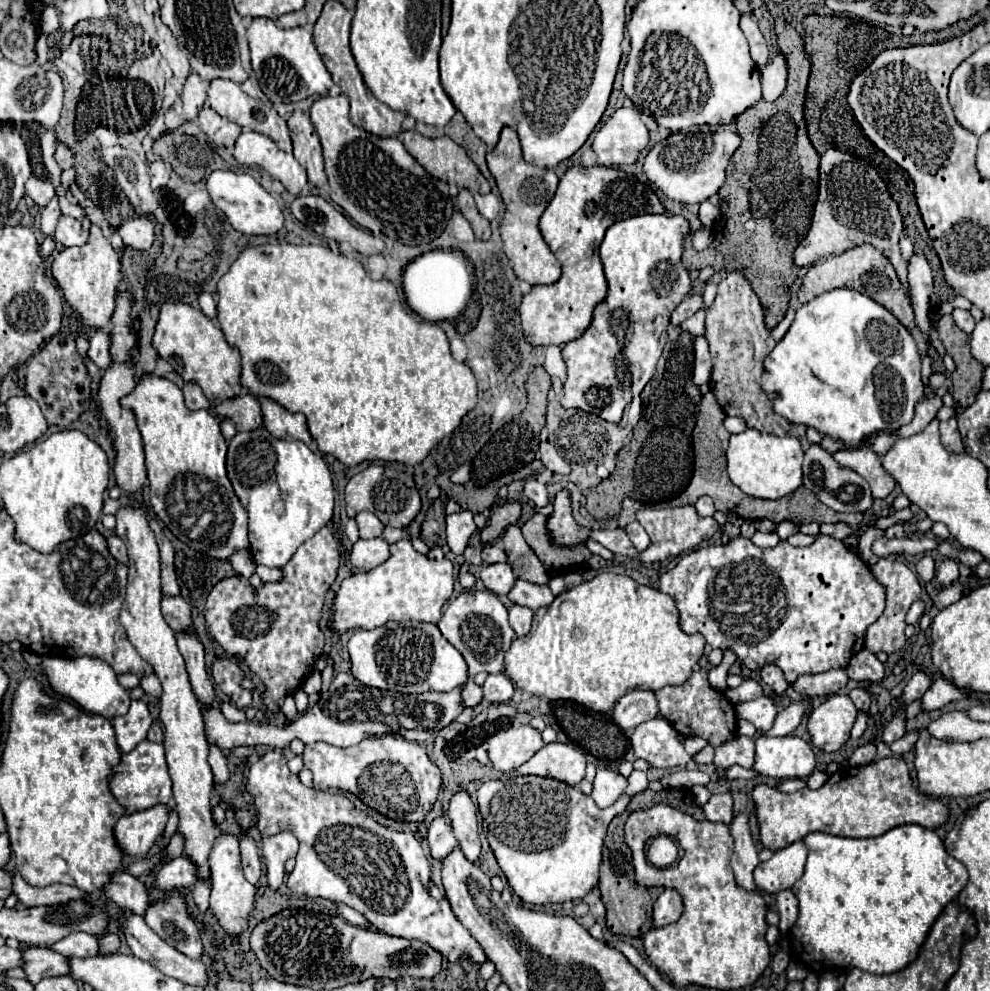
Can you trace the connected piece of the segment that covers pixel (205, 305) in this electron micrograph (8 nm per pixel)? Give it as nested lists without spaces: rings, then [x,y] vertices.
[[[202,292],[202,294],[198,296],[198,306],[200,306],[200,310],[202,310],[210,320],[216,320],[216,302],[214,302],[212,294]]]

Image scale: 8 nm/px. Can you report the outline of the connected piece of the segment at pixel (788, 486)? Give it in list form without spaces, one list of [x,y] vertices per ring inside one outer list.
[[[748,428],[740,434],[730,436],[730,444],[726,450],[728,476],[748,496],[776,500],[792,494],[798,486],[802,486],[802,456],[804,452],[798,438],[780,438],[772,434],[760,434],[758,430]]]

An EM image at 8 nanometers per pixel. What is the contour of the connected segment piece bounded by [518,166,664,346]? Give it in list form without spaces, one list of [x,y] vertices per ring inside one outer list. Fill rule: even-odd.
[[[572,166],[566,170],[566,174],[560,178],[560,184],[558,184],[558,190],[556,190],[552,202],[544,210],[540,224],[538,224],[548,248],[554,252],[554,256],[562,264],[562,276],[556,284],[532,286],[532,290],[522,296],[522,304],[520,304],[518,312],[520,312],[522,332],[524,332],[524,338],[528,340],[528,344],[532,344],[532,346],[550,346],[550,344],[564,346],[570,340],[576,340],[584,334],[584,330],[592,322],[592,310],[604,300],[606,290],[608,290],[602,262],[598,256],[598,248],[604,238],[604,232],[614,222],[632,218],[632,216],[640,216],[640,214],[664,214],[664,208],[662,208],[660,200],[656,198],[656,194],[652,192],[652,188],[648,184],[638,182],[638,178],[634,178],[632,174],[626,174],[618,168],[604,168],[604,166],[592,166],[592,168]]]

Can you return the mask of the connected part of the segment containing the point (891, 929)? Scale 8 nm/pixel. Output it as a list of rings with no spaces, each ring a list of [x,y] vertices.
[[[918,824],[896,826],[876,838],[840,838],[824,832],[810,832],[804,838],[804,844],[808,848],[808,858],[802,878],[792,888],[800,906],[790,944],[794,954],[798,954],[794,958],[808,968],[817,964],[819,967],[825,961],[826,967],[830,963],[830,970],[834,965],[834,971],[838,969],[838,972],[860,968],[872,974],[892,974],[906,968],[918,956],[938,914],[946,904],[958,898],[968,882],[966,866],[946,854],[944,844],[934,830]]]

